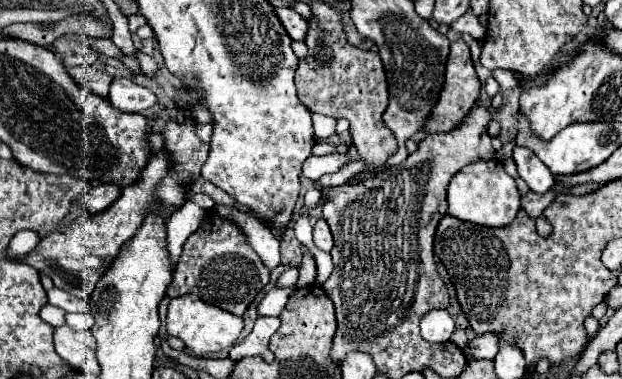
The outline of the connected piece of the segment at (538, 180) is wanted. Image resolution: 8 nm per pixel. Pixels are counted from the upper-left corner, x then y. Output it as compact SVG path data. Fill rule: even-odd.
M528 147L514 149L514 161L518 167L518 175L528 183L528 187L536 193L546 193L554 185L554 175L542 165L542 161L536 157L534 151Z

